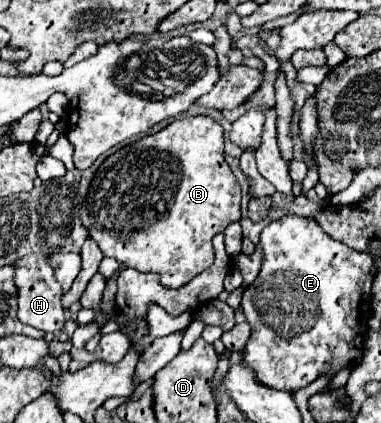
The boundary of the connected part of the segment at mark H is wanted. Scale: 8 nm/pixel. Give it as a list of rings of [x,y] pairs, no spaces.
[[[28,254],[16,262],[16,286],[18,286],[18,318],[20,322],[34,326],[42,332],[60,334],[66,324],[66,310],[62,308],[62,288],[54,278],[46,254]]]

